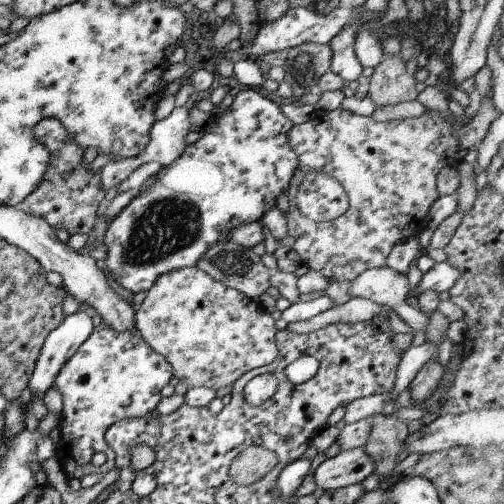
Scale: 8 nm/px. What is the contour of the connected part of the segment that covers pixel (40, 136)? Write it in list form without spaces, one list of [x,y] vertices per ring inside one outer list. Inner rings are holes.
[[[42,118],[35,123],[31,134],[49,152],[49,167],[45,170],[39,186],[27,194],[18,204],[25,214],[43,218],[53,230],[63,228],[67,234],[89,234],[95,220],[95,210],[103,200],[105,190],[101,190],[99,171],[92,172],[89,163],[82,162],[83,148],[79,148],[56,118]]]

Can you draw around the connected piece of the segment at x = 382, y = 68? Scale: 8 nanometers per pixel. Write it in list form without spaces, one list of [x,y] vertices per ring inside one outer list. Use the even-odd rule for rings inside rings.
[[[384,55],[373,67],[368,86],[363,89],[373,100],[375,108],[416,100],[416,80],[405,72],[403,60],[397,56]]]

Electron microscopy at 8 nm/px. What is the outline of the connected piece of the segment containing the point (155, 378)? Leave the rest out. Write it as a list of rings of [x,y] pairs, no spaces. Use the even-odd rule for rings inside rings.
[[[107,324],[95,326],[69,360],[61,365],[52,384],[62,400],[54,457],[66,478],[81,479],[85,475],[102,475],[111,470],[115,455],[105,442],[105,430],[120,420],[151,414],[161,398],[161,388],[171,376],[169,363],[145,344],[137,329],[117,334]],[[97,452],[104,454],[105,462],[95,467],[91,457]]]

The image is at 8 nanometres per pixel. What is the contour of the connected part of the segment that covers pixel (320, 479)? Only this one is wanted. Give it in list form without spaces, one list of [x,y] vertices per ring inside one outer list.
[[[363,447],[339,451],[323,460],[314,474],[313,482],[321,490],[335,490],[361,483],[373,472],[373,460]]]

